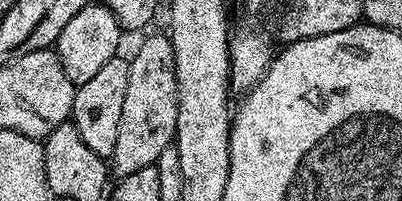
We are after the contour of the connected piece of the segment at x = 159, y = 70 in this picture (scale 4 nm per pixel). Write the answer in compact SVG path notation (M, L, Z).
M166 34L151 35L129 59L129 85L125 85L125 105L121 105L121 129L117 129L117 145L109 160L116 176L137 173L137 169L160 162L163 150L175 142L178 104L175 50Z

